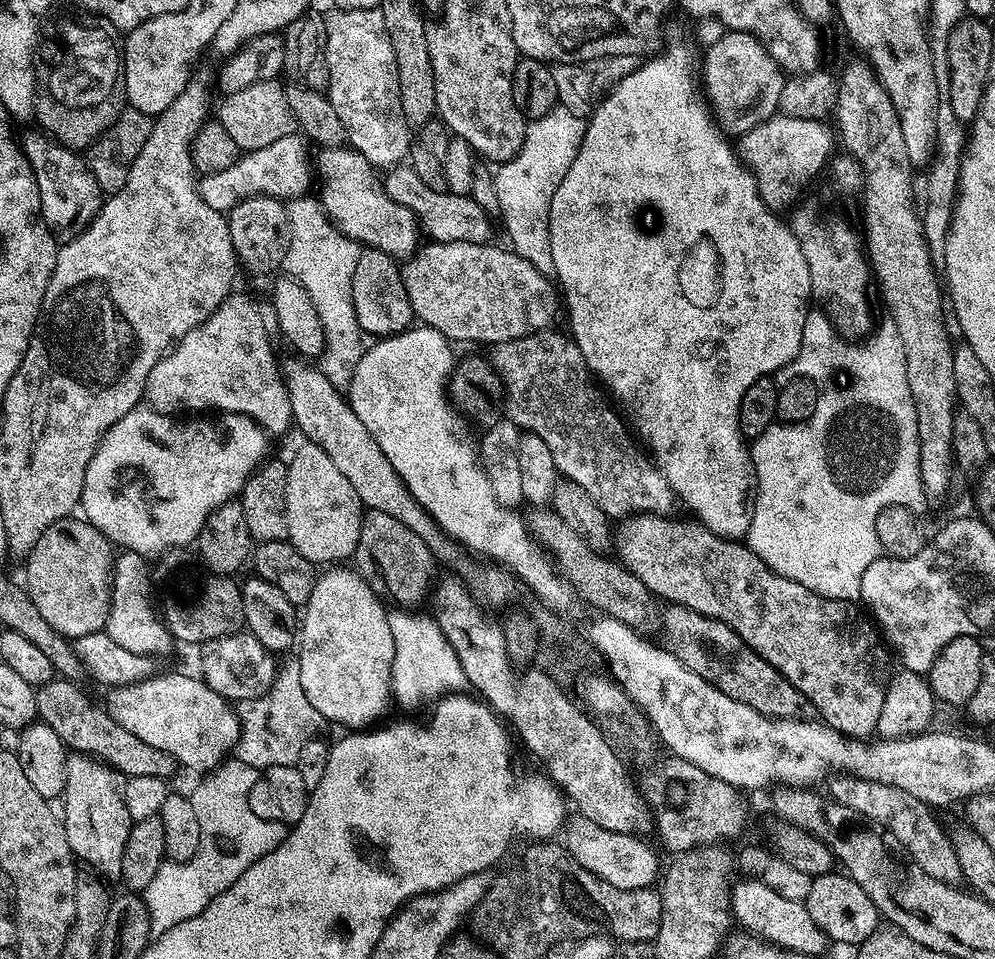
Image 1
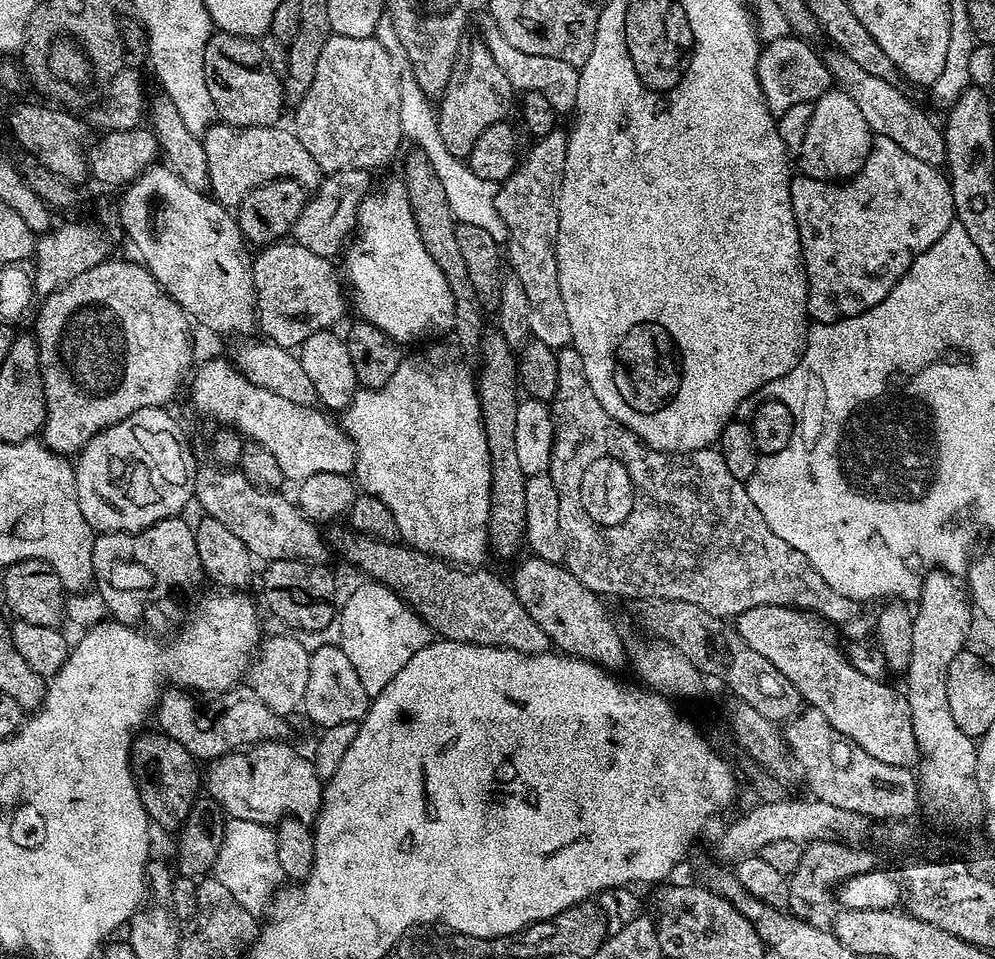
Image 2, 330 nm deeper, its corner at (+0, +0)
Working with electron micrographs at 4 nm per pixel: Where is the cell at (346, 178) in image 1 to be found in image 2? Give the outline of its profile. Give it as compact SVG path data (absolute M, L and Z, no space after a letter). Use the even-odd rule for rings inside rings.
M217 122L204 133L202 141L206 154L206 166L209 167L209 184L211 195L219 204L229 210L240 207L242 198L250 190L262 186L268 180L297 180L306 190L315 190L322 183L322 173L318 162L314 162L310 150L298 142L295 131L284 129L284 126L270 128L232 128L229 124Z

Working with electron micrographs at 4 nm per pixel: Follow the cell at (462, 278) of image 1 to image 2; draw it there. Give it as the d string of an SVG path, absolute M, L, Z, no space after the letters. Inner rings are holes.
M277 242L257 252L260 253L255 253L252 262L256 315L259 331L271 343L299 349L310 334L331 329L343 318L346 288L337 265L335 268L329 257L314 254L314 250L306 250L306 246L295 242Z

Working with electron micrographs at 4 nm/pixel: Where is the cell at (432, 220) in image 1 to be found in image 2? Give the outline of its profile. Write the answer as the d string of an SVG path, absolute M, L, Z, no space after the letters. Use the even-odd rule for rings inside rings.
M346 170L333 172L315 189L316 196L307 201L292 228L291 239L295 243L306 246L306 250L314 250L314 254L329 258L336 255L349 243L356 227L356 213L360 211L360 204L373 187L369 173L365 170Z

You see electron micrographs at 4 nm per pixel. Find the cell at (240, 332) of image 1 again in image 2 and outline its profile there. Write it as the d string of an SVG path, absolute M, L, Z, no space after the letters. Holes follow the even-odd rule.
M231 359L208 360L196 372L192 380L192 404L200 412L213 416L220 426L235 428L241 436L253 444L266 446L274 458L278 458L278 466L282 466L285 481L301 482L314 474L338 474L348 476L356 466L356 447L344 433L343 427L336 424L319 407L308 408L307 403L299 404L290 398L282 398L282 394L274 394L254 382L250 382L244 373L236 367Z

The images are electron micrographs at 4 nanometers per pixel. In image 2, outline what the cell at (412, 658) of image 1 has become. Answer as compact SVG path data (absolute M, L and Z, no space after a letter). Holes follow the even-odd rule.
M379 582L364 583L368 584L358 585L349 594L348 601L345 604L343 601L342 607L339 609L340 640L338 639L338 647L344 651L346 658L350 658L350 664L354 666L354 670L358 670L358 678L362 682L366 694L369 698L374 698L382 690L386 690L386 686L390 686L394 674L398 674L398 670L402 670L402 666L406 666L406 662L410 662L410 658L414 658L414 654L418 654L418 650L422 650L429 644L430 629L416 613L416 609L406 603L403 596Z

